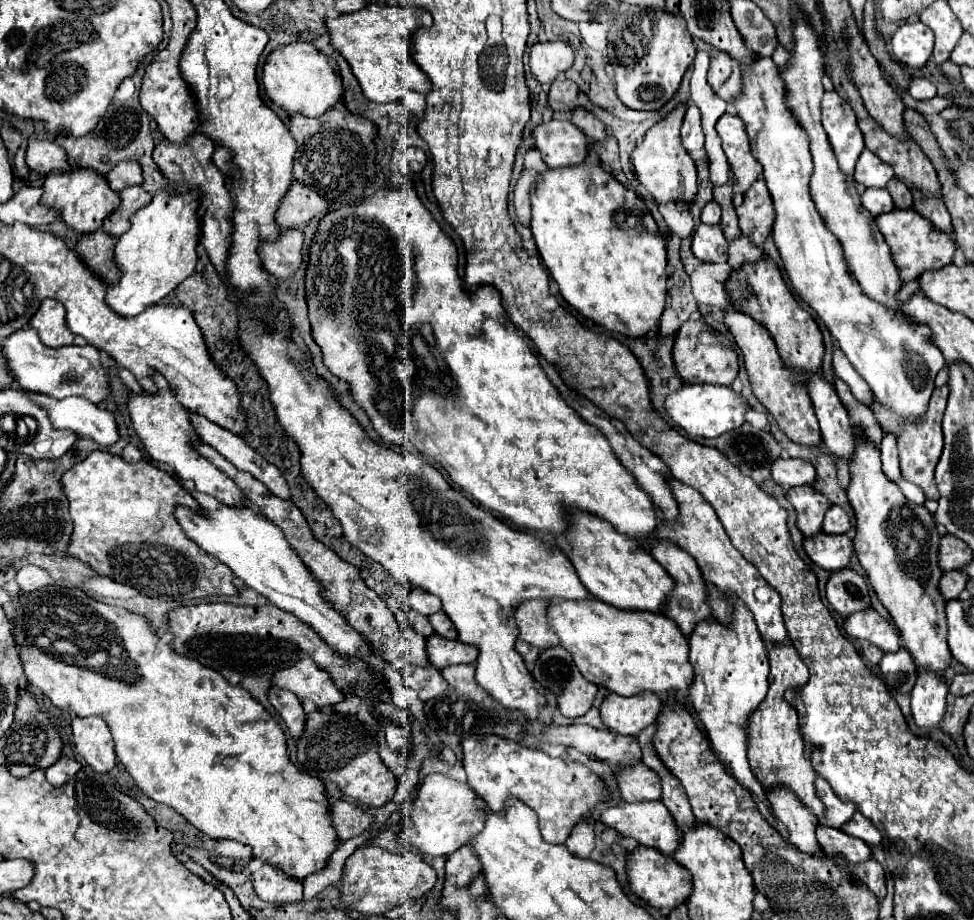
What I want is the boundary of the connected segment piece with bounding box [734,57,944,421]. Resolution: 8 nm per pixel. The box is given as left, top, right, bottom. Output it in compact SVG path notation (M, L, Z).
M760 57L752 67L742 71L742 93L736 101L736 113L746 125L746 133L750 137L752 155L762 163L764 167L764 179L770 189L774 209L776 209L776 221L774 221L774 241L780 251L780 257L784 261L784 269L796 289L796 293L810 303L810 307L818 313L818 317L826 323L832 337L838 341L840 349L852 363L852 367L860 373L860 377L870 385L874 399L890 409L892 413L900 417L914 417L916 421L922 419L922 415L928 411L928 401L934 391L934 379L938 371L944 367L944 357L936 345L928 341L928 329L926 327L914 327L910 325L902 313L892 313L888 307L868 299L864 293L860 293L858 283L850 275L846 267L844 253L840 249L840 243L832 233L824 227L824 221L820 219L814 201L810 199L808 181L812 175L812 155L808 151L808 137L804 129L794 121L794 117L788 113L784 105L784 83L780 79L778 67L772 57Z

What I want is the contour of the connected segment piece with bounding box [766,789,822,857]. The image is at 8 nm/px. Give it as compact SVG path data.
M776 789L772 793L766 793L772 813L776 815L776 819L780 819L784 831L788 833L788 841L798 847L802 853L812 855L812 857L820 857L822 855L822 847L816 841L816 825L818 819L812 817L812 813L808 813L808 809L796 799L796 795L784 791L784 789Z

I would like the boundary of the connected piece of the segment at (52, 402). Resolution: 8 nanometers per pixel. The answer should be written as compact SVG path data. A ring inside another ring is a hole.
M24 391L24 393L28 395L30 401L40 405L48 413L52 427L70 429L80 437L94 439L102 447L110 447L118 441L116 421L112 413L108 413L106 409L90 401L84 401L80 397L68 397L58 401L48 395L32 393L32 391Z

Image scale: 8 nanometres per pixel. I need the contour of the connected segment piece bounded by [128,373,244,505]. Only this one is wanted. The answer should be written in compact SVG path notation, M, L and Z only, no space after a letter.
M154 373L152 379L158 383L158 395L152 395L148 391L136 395L132 391L128 391L128 413L132 417L132 425L136 435L140 437L144 451L154 459L154 461L162 461L172 465L172 469L176 469L176 473L182 479L190 479L196 483L198 491L204 491L212 497L216 497L220 503L226 505L238 505L244 501L244 495L240 493L240 489L236 487L236 483L228 477L224 477L222 471L218 471L210 461L206 461L198 451L194 451L190 447L190 441L196 439L196 433L190 425L188 419L188 409L182 407L176 397L172 395L172 389L168 385L168 381Z

